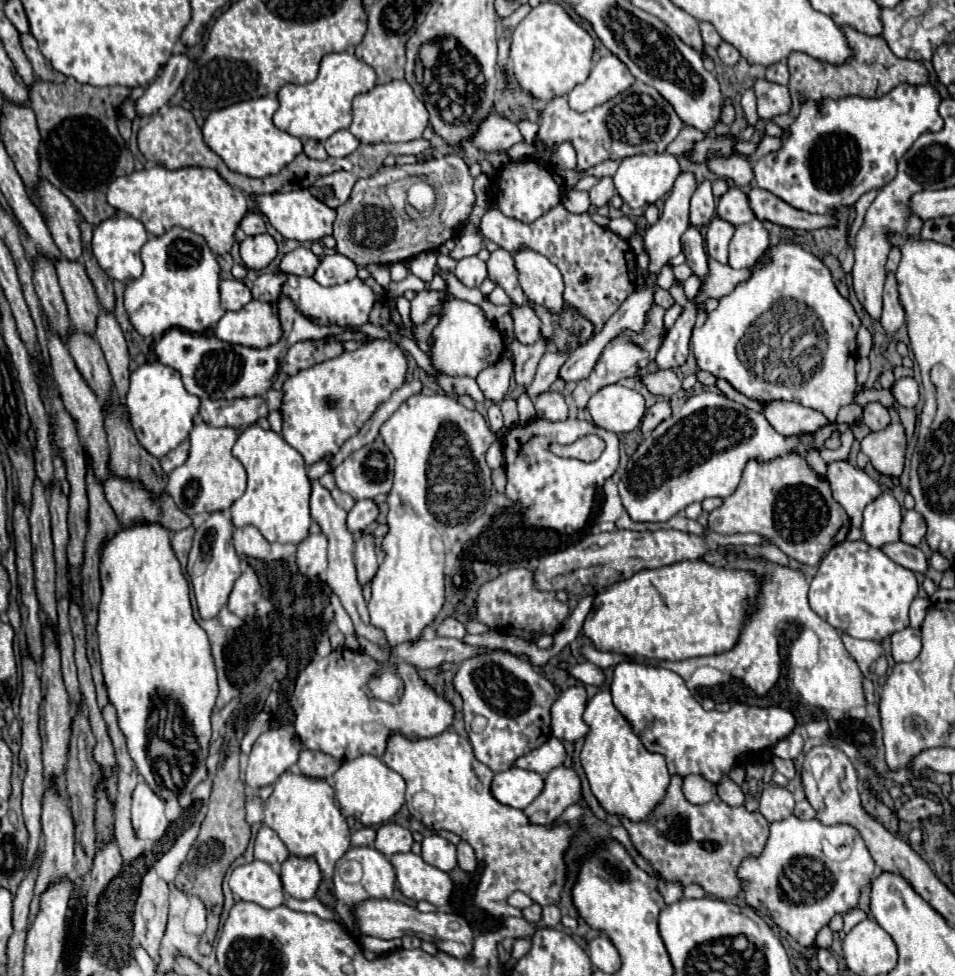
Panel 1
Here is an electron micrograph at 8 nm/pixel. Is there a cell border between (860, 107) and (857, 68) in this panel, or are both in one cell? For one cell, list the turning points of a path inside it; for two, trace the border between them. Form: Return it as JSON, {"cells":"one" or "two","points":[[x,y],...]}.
{"cells":"two","points":[[821,105],[826,99],[842,100],[843,98],[853,96],[872,99],[881,98],[881,96],[889,94],[893,88],[898,86]]}

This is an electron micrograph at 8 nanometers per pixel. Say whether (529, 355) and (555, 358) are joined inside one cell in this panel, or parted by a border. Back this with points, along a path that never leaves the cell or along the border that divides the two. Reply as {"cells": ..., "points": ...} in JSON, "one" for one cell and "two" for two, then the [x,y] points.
{"cells":"two","points":[[527,391],[531,382],[535,379],[539,362],[548,352],[548,349],[550,349]]}

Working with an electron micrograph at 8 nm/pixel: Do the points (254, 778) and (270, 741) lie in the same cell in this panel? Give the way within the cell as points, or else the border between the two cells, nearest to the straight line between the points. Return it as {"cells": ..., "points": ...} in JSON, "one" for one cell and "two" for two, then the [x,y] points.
{"cells":"one","points":[[266,764]]}

